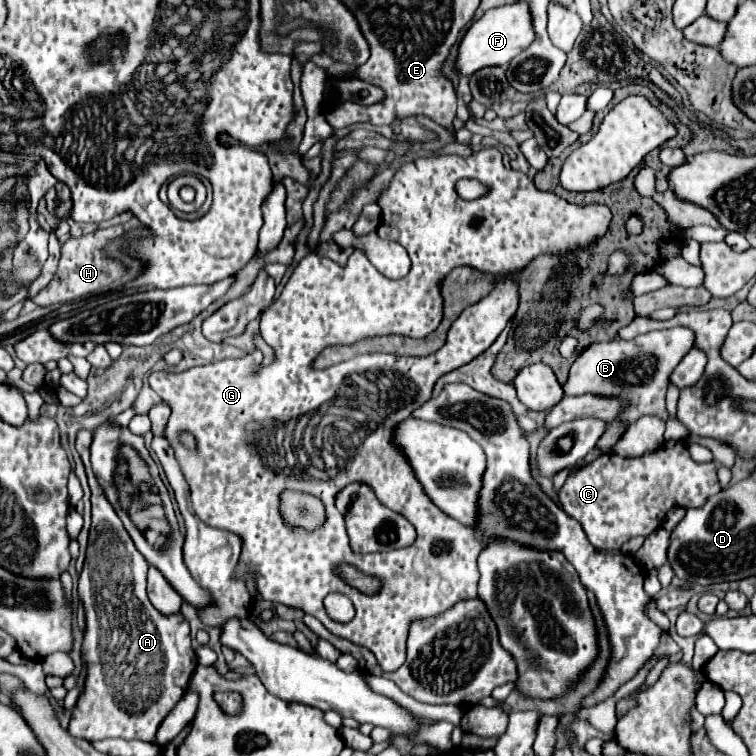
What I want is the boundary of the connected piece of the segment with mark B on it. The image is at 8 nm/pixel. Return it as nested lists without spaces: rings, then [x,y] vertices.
[[[676,326],[660,332],[648,332],[628,342],[616,338],[612,342],[592,344],[574,360],[568,382],[564,384],[564,392],[568,396],[592,392],[592,394],[618,396],[630,400],[630,406],[620,414],[620,418],[628,422],[634,422],[644,414],[654,414],[668,420],[668,412],[664,404],[666,384],[672,370],[694,346],[694,340],[696,338],[690,328]]]

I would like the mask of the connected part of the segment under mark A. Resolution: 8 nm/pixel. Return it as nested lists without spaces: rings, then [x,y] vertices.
[[[80,430],[76,438],[76,450],[86,466],[88,484],[92,490],[92,526],[86,548],[86,562],[78,582],[78,594],[86,608],[86,632],[82,642],[82,656],[88,662],[88,676],[86,676],[86,690],[72,712],[68,732],[73,737],[89,742],[106,738],[124,738],[124,740],[141,739],[154,744],[158,726],[188,690],[192,670],[196,668],[196,654],[192,650],[190,626],[186,618],[182,614],[162,616],[150,604],[146,596],[148,564],[144,564],[144,556],[136,552],[132,540],[128,540],[128,532],[124,532],[120,518],[108,504],[90,468],[90,444],[92,444],[92,432]]]

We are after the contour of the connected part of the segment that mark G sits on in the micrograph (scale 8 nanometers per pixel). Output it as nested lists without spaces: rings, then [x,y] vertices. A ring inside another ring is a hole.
[[[482,148],[474,152],[470,158],[444,154],[444,156],[428,156],[406,162],[398,168],[388,188],[382,190],[376,202],[382,208],[382,222],[376,230],[378,236],[400,243],[406,248],[412,260],[412,268],[404,278],[400,280],[386,278],[370,264],[366,254],[360,250],[352,252],[346,268],[338,266],[336,262],[324,256],[314,256],[314,254],[306,256],[292,272],[282,294],[262,312],[260,318],[261,336],[270,341],[268,344],[272,344],[274,350],[274,360],[270,366],[254,374],[252,368],[262,362],[262,354],[252,352],[242,358],[220,360],[188,368],[184,372],[170,372],[170,370],[152,372],[148,382],[152,390],[172,406],[172,414],[164,428],[164,438],[172,444],[174,456],[190,486],[194,512],[204,524],[222,530],[232,530],[242,538],[240,566],[258,572],[256,590],[260,592],[260,596],[268,602],[274,604],[280,602],[288,608],[298,608],[304,614],[312,614],[334,636],[346,638],[352,644],[368,648],[376,656],[380,668],[384,672],[392,672],[398,670],[406,660],[406,638],[412,622],[420,618],[434,618],[462,600],[476,598],[476,588],[480,580],[476,558],[482,550],[472,528],[444,514],[428,498],[422,484],[416,480],[412,466],[404,458],[404,452],[400,452],[400,446],[392,440],[392,432],[396,424],[404,422],[408,416],[412,416],[416,408],[420,408],[430,400],[432,388],[442,374],[468,364],[498,338],[498,334],[504,330],[504,326],[518,308],[518,280],[512,278],[516,272],[526,268],[530,260],[534,260],[538,254],[548,254],[548,252],[560,254],[560,252],[586,248],[586,244],[590,246],[598,236],[604,236],[612,214],[608,206],[602,204],[590,204],[582,208],[558,198],[552,192],[538,190],[526,174],[506,168],[502,164],[502,154],[496,148]],[[460,178],[476,178],[482,184],[488,184],[488,194],[484,198],[470,202],[462,200],[454,190],[454,184]],[[476,216],[482,218],[482,224],[478,228],[472,228],[470,222]],[[456,266],[476,268],[484,274],[492,274],[496,280],[492,292],[486,294],[480,302],[468,306],[460,314],[460,322],[454,322],[450,326],[446,344],[438,352],[424,358],[394,356],[394,354],[362,354],[342,364],[330,366],[326,370],[312,370],[310,364],[326,346],[352,344],[356,340],[376,334],[402,334],[410,338],[424,338],[430,332],[434,332],[442,320],[440,280]],[[300,418],[302,418],[302,434],[306,424],[316,418],[316,428],[320,428],[320,436],[318,438],[314,438],[314,434],[312,438],[308,438],[306,434],[302,436],[298,424]],[[180,432],[190,432],[194,436],[196,440],[194,450],[182,446]],[[352,482],[362,482],[372,486],[376,496],[390,510],[402,514],[418,530],[416,542],[408,548],[376,552],[370,556],[352,552],[346,528],[334,506],[340,488]],[[284,488],[304,490],[322,498],[328,512],[324,526],[320,526],[314,532],[304,532],[302,528],[296,530],[286,528],[278,512],[280,492]],[[342,562],[352,564],[366,574],[380,576],[380,580],[384,582],[380,594],[364,596],[362,592],[340,580],[334,574],[334,566]],[[330,592],[344,592],[352,600],[356,608],[356,618],[352,622],[338,624],[334,620],[326,620],[322,600]]]

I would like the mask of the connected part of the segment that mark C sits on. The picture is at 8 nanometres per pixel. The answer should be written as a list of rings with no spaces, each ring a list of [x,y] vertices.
[[[666,440],[660,450],[640,458],[602,454],[596,462],[578,468],[562,486],[562,508],[582,524],[594,548],[620,550],[630,538],[658,530],[672,506],[698,508],[720,490],[714,462],[698,464],[690,458],[684,440]]]

